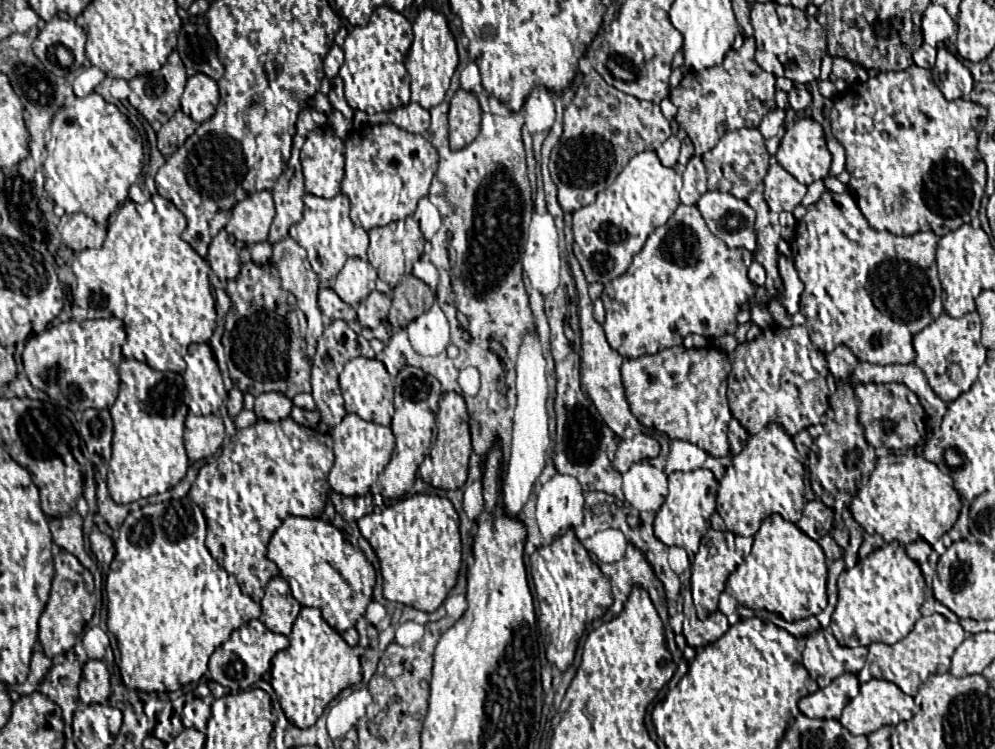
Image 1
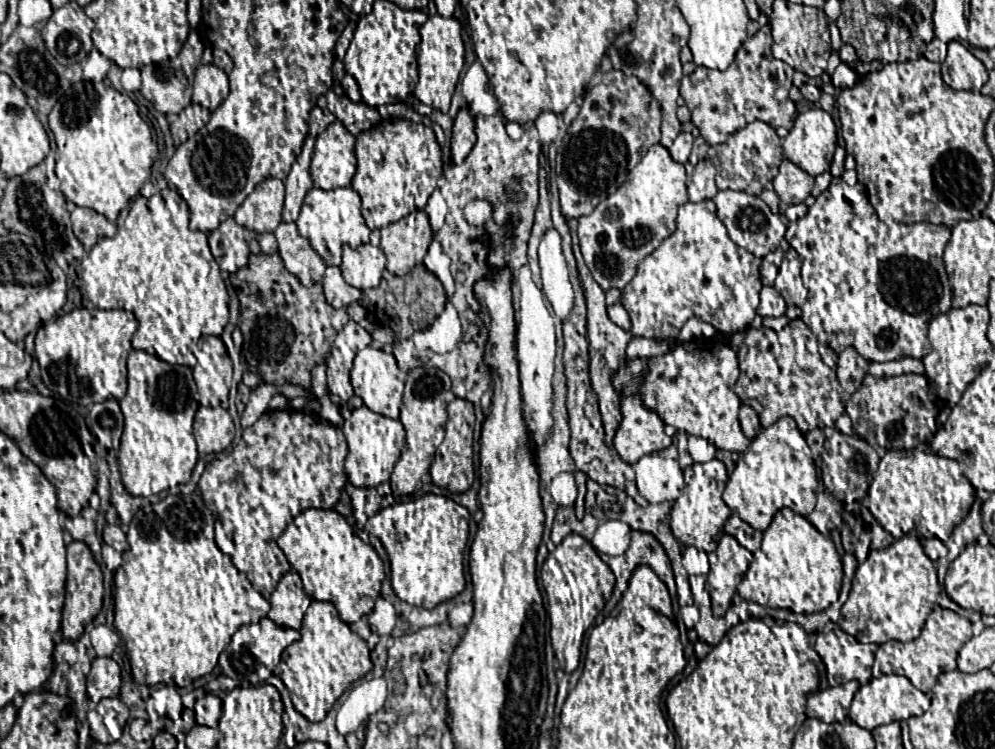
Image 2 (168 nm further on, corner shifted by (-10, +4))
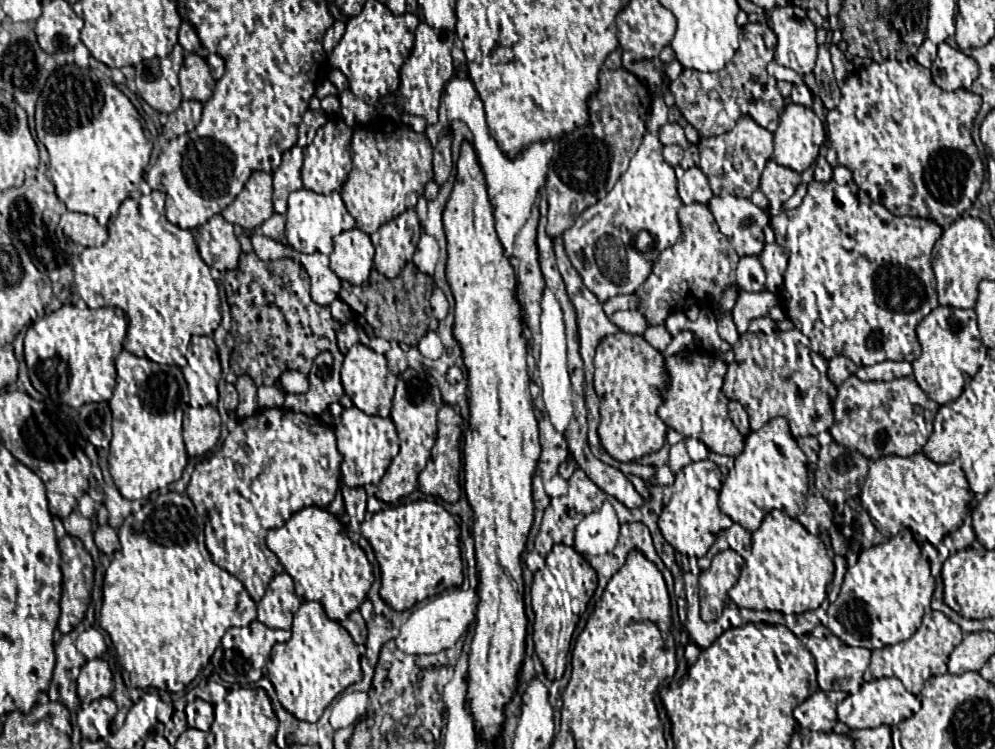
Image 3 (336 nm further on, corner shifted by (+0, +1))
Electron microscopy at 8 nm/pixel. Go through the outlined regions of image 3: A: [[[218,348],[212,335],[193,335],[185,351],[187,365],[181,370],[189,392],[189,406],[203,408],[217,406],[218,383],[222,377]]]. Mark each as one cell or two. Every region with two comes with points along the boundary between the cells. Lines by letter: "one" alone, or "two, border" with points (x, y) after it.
A: one

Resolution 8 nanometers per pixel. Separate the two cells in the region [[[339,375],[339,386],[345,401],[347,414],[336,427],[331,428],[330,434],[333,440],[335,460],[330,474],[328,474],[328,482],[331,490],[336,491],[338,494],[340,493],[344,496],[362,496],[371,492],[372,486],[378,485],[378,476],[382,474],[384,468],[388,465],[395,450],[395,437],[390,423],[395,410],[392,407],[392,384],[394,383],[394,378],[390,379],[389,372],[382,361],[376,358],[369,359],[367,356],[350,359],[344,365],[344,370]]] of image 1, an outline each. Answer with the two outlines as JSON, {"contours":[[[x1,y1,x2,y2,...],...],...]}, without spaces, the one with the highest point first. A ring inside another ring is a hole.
{"contours":[[[367,356,356,357,350,359,344,370,339,374,340,376,340,388,342,396,345,401,346,413,354,413,372,423,377,425,391,426,390,419,394,413,394,407,392,407,392,384,394,378,390,379,389,372,382,361,378,359,369,359]],[[348,413,336,427,331,428,330,434,335,453,334,464,328,474,331,490,344,496,362,496,371,492,372,486,378,485,378,476,393,457,395,437,391,426,377,425]]]}

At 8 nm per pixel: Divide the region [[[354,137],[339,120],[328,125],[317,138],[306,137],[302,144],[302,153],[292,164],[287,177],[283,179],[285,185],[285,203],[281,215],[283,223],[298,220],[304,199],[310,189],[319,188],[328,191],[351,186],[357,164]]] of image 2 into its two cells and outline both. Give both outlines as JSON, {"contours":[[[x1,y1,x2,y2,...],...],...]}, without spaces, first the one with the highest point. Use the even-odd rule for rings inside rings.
{"contours":[[[335,120,315,138,309,168,314,188,328,191,351,186,357,164,354,137]],[[306,137,300,153,292,164,287,177,283,179,285,185,285,203,282,213,283,223,293,223,298,220,304,199,310,189,314,188,309,173,315,137]]]}

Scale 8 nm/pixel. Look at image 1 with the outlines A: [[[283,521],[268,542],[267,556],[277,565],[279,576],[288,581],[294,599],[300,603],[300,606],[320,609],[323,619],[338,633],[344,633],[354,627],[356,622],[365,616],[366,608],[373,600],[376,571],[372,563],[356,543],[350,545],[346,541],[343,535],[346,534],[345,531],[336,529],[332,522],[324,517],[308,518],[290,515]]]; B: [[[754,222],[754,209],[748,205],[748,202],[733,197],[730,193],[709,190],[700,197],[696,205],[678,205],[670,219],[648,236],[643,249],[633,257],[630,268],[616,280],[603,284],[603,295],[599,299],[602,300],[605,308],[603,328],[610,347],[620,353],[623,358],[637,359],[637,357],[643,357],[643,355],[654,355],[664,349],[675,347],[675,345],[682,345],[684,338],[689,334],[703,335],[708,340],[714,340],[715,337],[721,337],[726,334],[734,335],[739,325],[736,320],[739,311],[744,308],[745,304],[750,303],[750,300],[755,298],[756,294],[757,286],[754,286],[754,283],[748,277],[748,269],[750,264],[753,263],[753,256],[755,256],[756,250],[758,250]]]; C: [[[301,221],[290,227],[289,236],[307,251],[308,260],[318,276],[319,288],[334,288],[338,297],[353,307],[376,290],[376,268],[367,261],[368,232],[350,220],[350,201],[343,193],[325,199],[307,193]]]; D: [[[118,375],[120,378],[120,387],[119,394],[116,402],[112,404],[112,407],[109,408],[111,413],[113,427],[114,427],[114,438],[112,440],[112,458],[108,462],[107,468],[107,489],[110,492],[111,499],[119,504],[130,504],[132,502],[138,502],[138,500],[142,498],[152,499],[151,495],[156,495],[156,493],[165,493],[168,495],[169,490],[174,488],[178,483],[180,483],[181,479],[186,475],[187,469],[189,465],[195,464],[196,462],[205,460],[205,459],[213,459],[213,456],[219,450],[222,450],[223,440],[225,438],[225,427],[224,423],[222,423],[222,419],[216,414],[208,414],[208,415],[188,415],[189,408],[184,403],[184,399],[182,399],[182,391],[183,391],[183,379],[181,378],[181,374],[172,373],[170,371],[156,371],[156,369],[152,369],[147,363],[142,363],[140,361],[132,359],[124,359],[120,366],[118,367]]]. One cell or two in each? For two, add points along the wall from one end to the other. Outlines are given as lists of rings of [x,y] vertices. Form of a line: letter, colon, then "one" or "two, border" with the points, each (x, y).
A: one
B: two, border (696, 205), (700, 216), (712, 233), (730, 248), (746, 248), (753, 255)
C: two, border (366, 258), (351, 256), (335, 276), (333, 287)
D: two, border (186, 417), (182, 437), (186, 456), (190, 463)

